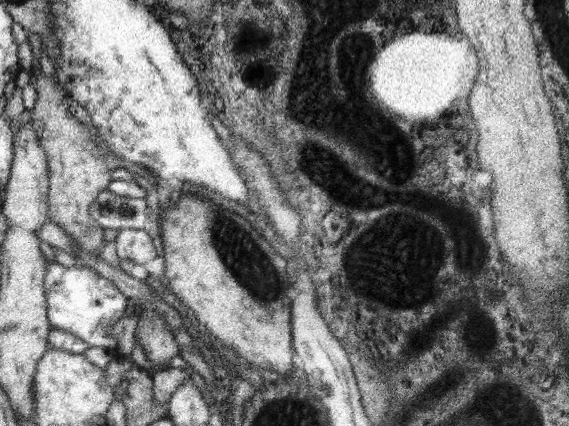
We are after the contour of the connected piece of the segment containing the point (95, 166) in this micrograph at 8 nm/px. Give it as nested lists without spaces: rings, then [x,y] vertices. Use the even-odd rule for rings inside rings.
[[[40,71],[32,73],[31,83],[36,89],[35,105],[31,110],[32,124],[44,149],[49,172],[47,221],[63,227],[78,248],[101,258],[100,249],[107,241],[103,239],[104,230],[89,215],[89,206],[100,191],[108,189],[112,169],[101,156],[89,129],[69,111],[66,102],[69,97],[63,84]]]

